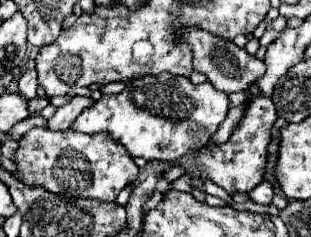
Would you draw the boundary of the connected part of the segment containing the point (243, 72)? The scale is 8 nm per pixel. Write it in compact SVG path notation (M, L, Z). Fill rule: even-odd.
M194 27L186 29L184 39L192 45L192 51L194 51L194 69L200 71L200 73L204 73L208 77L208 81L216 89L220 89L224 93L246 91L266 71L264 61L260 61L258 57L250 55L244 47L238 47L232 41L224 41L222 37L214 37L212 33L206 33L202 29L194 29Z

